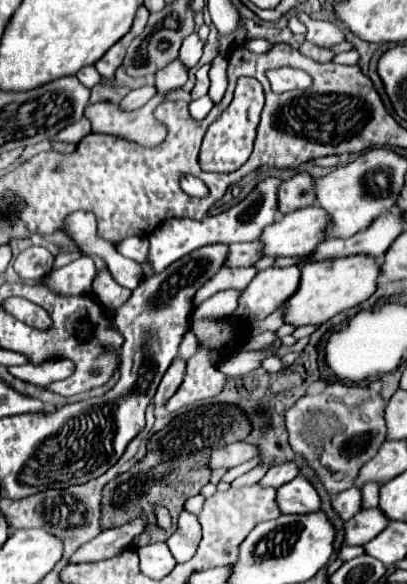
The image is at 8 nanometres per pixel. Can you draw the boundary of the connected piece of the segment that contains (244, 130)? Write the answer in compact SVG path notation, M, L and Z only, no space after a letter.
M244 76L238 80L234 90L232 104L224 110L224 114L212 122L204 134L202 150L200 150L200 166L208 172L232 172L238 170L252 154L256 130L260 124L260 112L264 106L264 92L262 84L256 78Z

